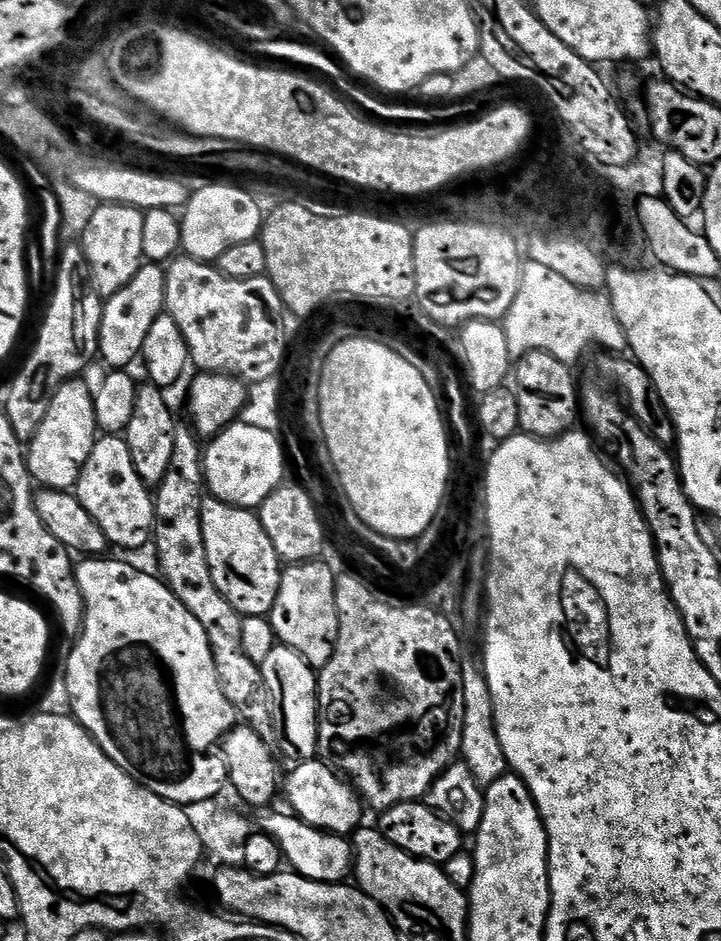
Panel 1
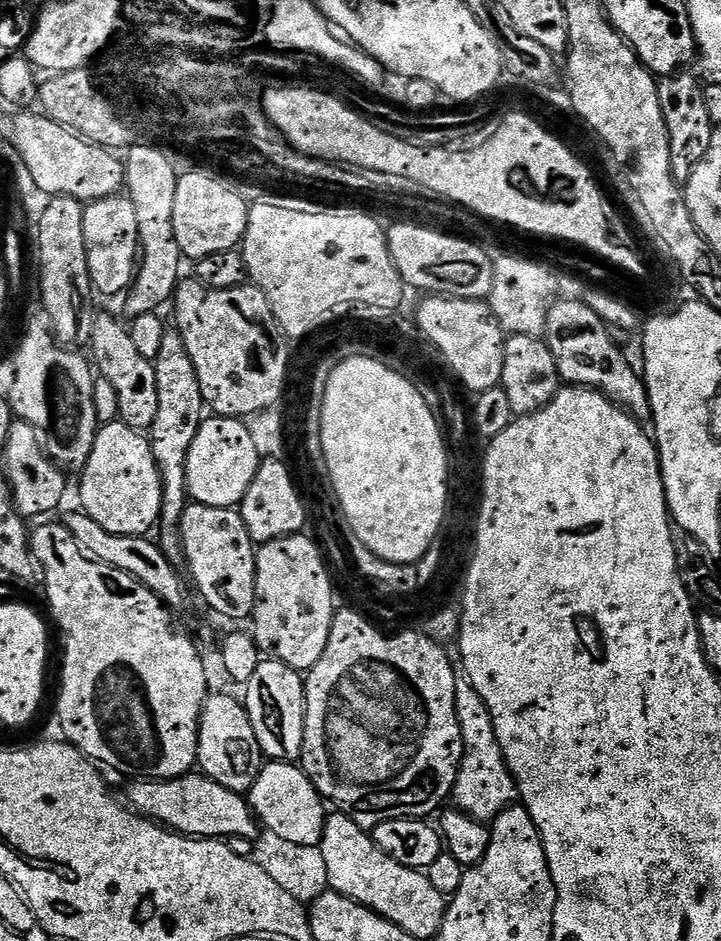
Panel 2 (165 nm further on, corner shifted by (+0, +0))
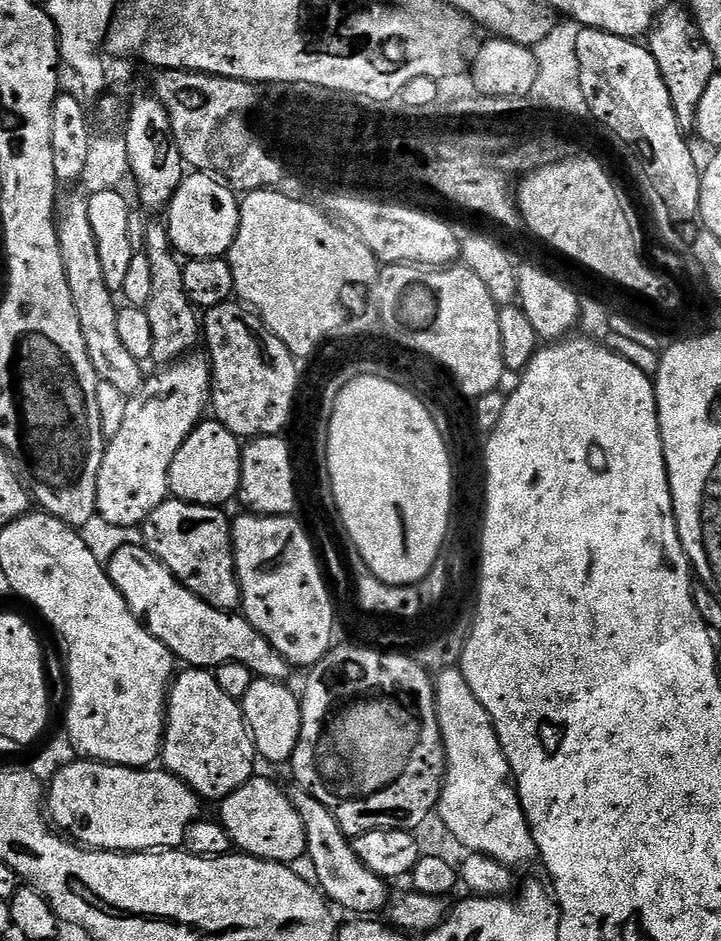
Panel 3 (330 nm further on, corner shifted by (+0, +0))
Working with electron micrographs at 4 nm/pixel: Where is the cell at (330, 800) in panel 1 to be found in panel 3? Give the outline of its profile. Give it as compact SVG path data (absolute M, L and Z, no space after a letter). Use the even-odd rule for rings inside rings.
M247 780L238 790L234 790L219 801L219 823L228 831L233 845L243 855L257 856L260 860L272 860L275 864L295 865L295 860L304 860L308 851L306 830L298 810L294 810L291 795L283 792L272 780Z

